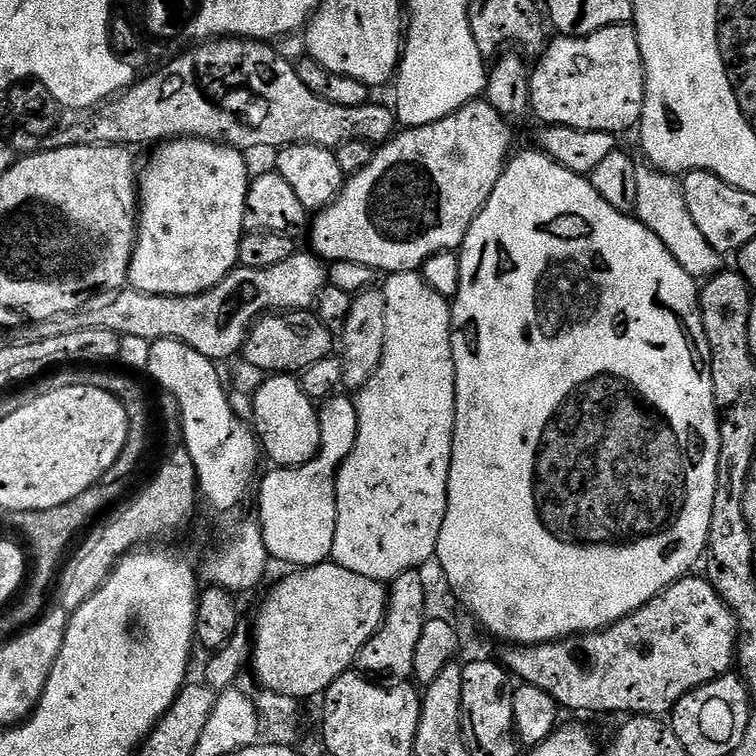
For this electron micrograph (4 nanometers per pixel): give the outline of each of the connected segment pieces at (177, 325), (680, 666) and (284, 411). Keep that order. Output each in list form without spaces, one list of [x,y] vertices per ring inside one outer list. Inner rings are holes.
[[[297,250],[286,262],[270,266],[270,270],[250,270],[237,266],[230,274],[226,274],[226,278],[222,278],[218,286],[197,296],[146,294],[125,287],[109,299],[113,299],[109,304],[93,312],[84,310],[79,315],[50,320],[47,324],[39,325],[38,332],[41,337],[46,337],[73,331],[81,325],[105,328],[120,336],[146,338],[150,342],[177,340],[198,350],[198,354],[207,360],[221,362],[243,349],[244,339],[261,316],[277,310],[311,309],[329,283],[328,269],[329,265],[311,251]]]
[[[689,574],[680,580],[675,580],[669,588],[662,590],[654,598],[650,598],[650,602],[646,602],[646,606],[634,610],[626,618],[614,622],[608,628],[601,628],[599,632],[582,632],[575,636],[565,636],[563,640],[553,640],[551,644],[505,647],[502,663],[515,679],[517,676],[517,681],[545,691],[550,698],[556,700],[561,709],[569,708],[572,712],[628,712],[624,714],[663,717],[665,714],[671,713],[672,707],[690,690],[694,690],[711,680],[716,680],[719,676],[727,676],[734,668],[736,658],[736,619],[734,614],[728,609],[724,599],[714,590],[711,582],[703,575],[696,575]]]
[[[272,374],[261,379],[260,385],[251,393],[253,414],[251,423],[258,437],[263,455],[268,456],[277,468],[297,468],[310,462],[318,454],[322,430],[320,429],[320,413],[317,405],[302,390],[299,379],[292,374]]]

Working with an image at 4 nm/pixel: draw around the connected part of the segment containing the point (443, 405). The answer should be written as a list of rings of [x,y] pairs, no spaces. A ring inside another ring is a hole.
[[[419,271],[394,272],[385,280],[388,281],[382,285],[382,291],[386,302],[386,342],[378,370],[354,396],[358,434],[350,454],[342,462],[340,473],[336,475],[338,522],[334,530],[334,546],[330,560],[331,563],[342,566],[346,570],[354,570],[354,574],[362,574],[362,578],[391,582],[399,578],[403,572],[423,569],[423,564],[428,559],[431,561],[435,557],[438,534],[442,534],[442,522],[446,522],[448,479],[454,446],[454,422],[456,421],[456,371],[452,353],[452,304],[449,297],[438,294],[438,290],[434,290],[434,286],[426,283]]]

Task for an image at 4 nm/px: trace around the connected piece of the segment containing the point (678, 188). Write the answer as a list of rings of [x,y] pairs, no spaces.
[[[651,166],[638,167],[638,202],[634,215],[650,230],[654,230],[658,238],[662,238],[662,246],[666,246],[666,250],[678,258],[686,274],[693,276],[697,282],[721,271],[721,253],[716,252],[710,242],[706,242],[694,218],[690,218],[690,210],[686,210],[683,183],[675,175]]]

